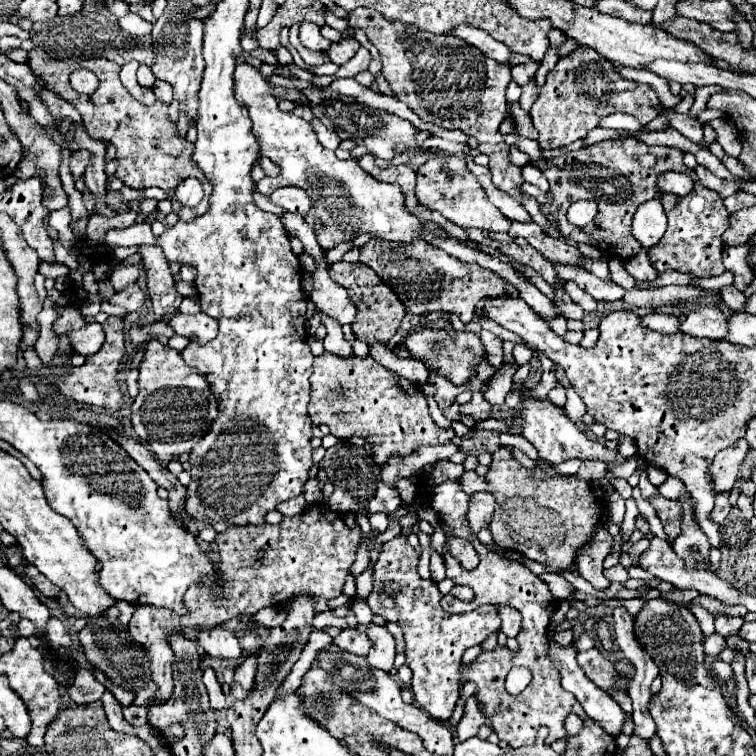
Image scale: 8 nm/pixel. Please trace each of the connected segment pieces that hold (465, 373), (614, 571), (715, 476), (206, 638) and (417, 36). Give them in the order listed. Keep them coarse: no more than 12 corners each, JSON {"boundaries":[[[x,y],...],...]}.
{"boundaries":[[[410,334],[416,360],[466,384],[486,354],[478,334]],[[620,564],[606,570],[610,582],[624,582],[628,580],[626,568]],[[736,442],[716,454],[708,476],[716,494],[732,490],[748,448]],[[198,630],[204,652],[240,662],[242,650],[232,630]],[[346,16],[378,48],[394,96],[462,130],[522,200],[498,126],[510,66],[450,34]]]}

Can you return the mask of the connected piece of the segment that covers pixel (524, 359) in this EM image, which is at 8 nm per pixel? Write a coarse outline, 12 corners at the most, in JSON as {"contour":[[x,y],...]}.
{"contour":[[516,344],[512,358],[516,366],[528,364],[534,352]]}

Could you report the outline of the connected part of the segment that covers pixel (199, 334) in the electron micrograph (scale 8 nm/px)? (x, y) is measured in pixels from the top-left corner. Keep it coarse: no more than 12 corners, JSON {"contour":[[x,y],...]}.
{"contour":[[204,312],[178,314],[170,326],[190,342],[206,344],[218,322]]}

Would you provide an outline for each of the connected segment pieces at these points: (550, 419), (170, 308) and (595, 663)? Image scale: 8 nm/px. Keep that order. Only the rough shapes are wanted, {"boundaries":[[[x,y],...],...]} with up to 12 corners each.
{"boundaries":[[[524,402],[522,434],[540,458],[622,464],[626,458],[592,442],[564,408]],[[142,246],[154,314],[182,302],[160,246]],[[598,648],[578,652],[586,676],[628,714],[630,696],[616,686],[618,672]]]}

